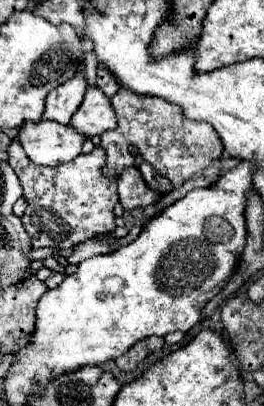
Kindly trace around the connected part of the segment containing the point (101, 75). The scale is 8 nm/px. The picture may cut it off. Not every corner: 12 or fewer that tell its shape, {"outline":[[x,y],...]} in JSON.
{"outline":[[103,66],[97,68],[97,86],[105,96],[119,90],[115,76]]}

